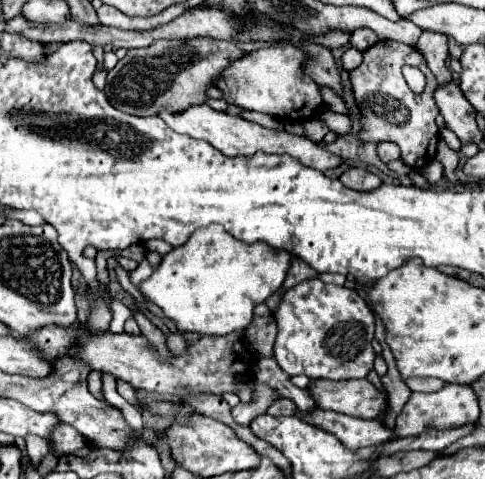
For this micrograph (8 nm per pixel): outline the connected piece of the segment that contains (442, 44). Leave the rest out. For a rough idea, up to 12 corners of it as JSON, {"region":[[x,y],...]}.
{"region":[[424,30],[418,52],[424,54],[438,84],[452,78],[446,68],[446,34]]}

